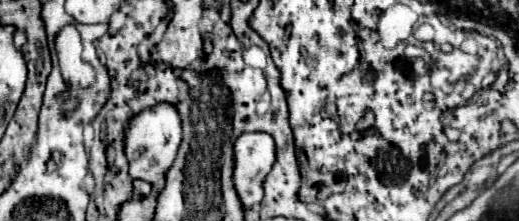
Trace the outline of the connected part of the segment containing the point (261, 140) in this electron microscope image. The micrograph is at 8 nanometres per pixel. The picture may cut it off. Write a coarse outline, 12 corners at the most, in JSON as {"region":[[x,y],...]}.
{"region":[[241,134],[235,164],[269,174],[275,162],[273,138]]}

